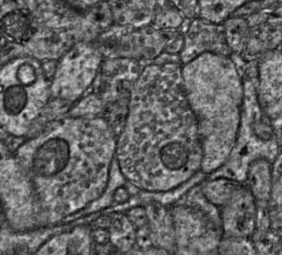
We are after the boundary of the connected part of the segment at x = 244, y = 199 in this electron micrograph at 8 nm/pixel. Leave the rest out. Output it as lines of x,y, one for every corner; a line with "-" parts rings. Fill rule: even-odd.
246,185
238,189
220,208
222,234
234,238
250,238
255,228
255,198

